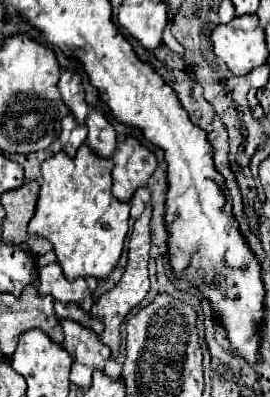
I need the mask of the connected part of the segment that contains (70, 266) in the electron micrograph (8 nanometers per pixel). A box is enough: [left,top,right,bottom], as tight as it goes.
[27,145,129,281]

